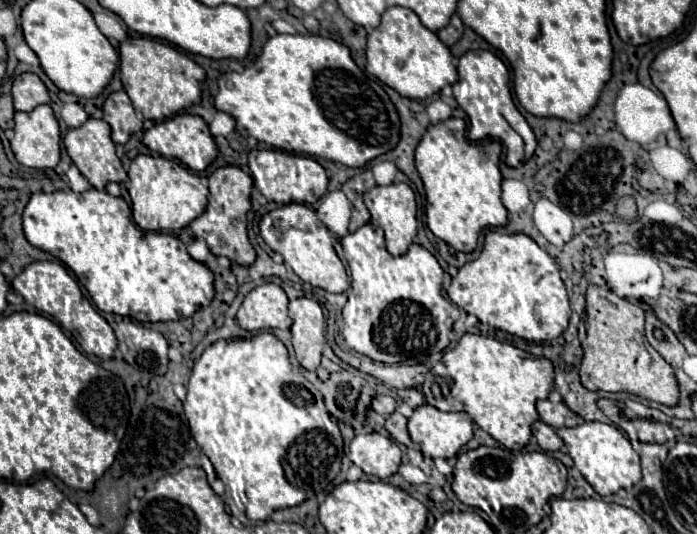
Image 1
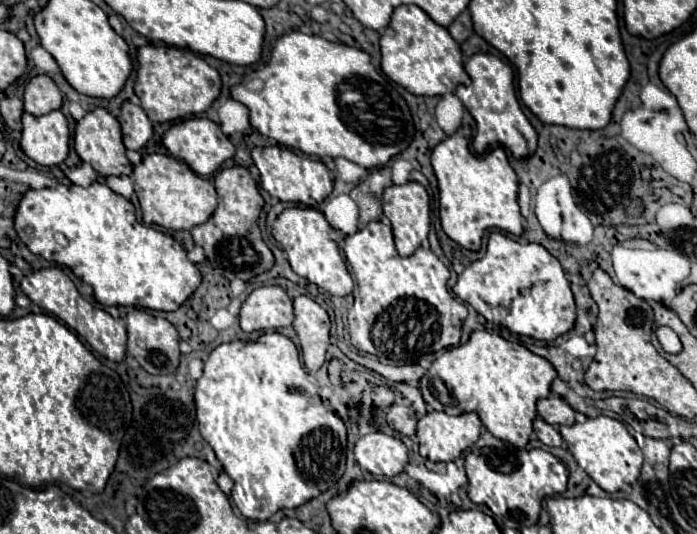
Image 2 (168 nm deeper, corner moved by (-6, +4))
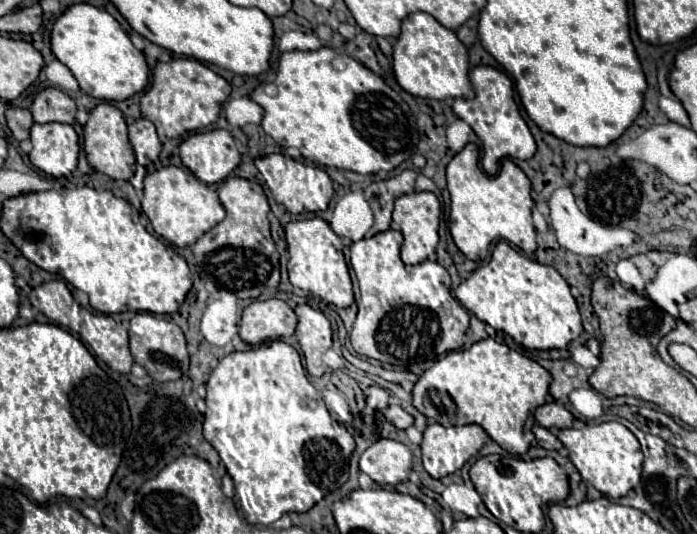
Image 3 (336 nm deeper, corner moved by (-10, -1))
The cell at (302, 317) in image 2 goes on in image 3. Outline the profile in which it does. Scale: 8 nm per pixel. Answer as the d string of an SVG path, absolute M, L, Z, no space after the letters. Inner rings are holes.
M306 303L298 305L294 311L298 317L296 337L306 359L306 369L312 377L322 377L322 373L326 371L322 355L332 347L330 321L324 317L320 309L312 309Z

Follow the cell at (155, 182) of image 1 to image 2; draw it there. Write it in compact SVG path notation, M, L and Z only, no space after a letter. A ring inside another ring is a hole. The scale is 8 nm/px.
M146 156L142 164L133 168L131 177L134 178L134 190L142 208L144 224L158 224L166 230L192 230L194 226L206 222L218 206L214 184L194 174L184 162L172 156Z

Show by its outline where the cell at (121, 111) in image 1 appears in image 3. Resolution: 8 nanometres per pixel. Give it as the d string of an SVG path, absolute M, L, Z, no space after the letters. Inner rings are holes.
M140 117L138 121L134 121L130 127L128 127L128 133L130 133L130 143L134 147L134 155L136 155L136 161L140 165L146 165L146 163L154 163L160 155L160 139L156 135L156 127L150 119L146 117Z

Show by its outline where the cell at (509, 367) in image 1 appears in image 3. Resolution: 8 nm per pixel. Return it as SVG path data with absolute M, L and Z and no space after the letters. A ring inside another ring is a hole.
M488 337L470 349L440 355L416 381L412 395L414 407L426 417L446 427L476 423L498 441L502 449L524 455L534 441L534 411L546 403L550 383L552 375L542 365Z

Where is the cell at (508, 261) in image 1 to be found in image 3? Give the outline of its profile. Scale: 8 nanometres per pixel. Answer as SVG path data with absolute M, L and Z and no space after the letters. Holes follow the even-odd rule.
M506 241L496 243L488 265L472 271L454 295L480 321L508 333L526 349L564 349L582 333L580 311L566 279L552 265L528 259Z

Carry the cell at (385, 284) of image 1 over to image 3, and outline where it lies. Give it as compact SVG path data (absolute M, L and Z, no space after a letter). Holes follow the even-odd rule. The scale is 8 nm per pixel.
M388 229L352 243L350 265L360 287L358 317L350 333L356 353L398 369L434 361L464 345L468 311L450 293L450 275L436 261L404 265L400 259L400 231Z

